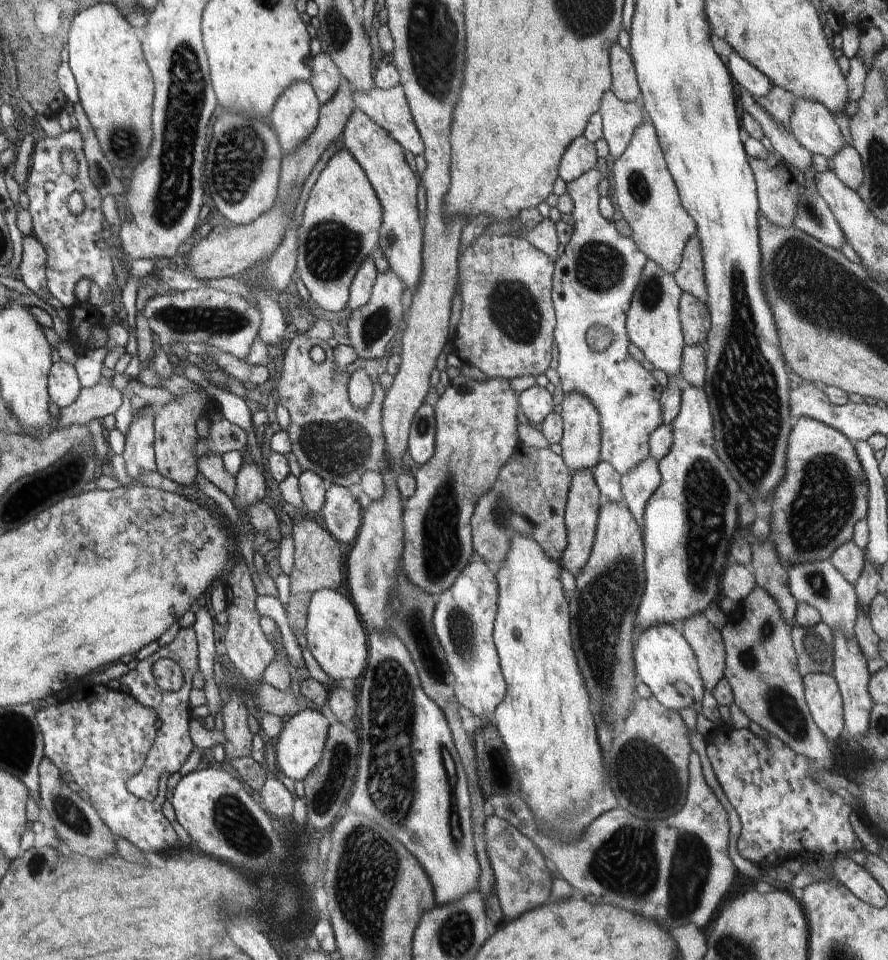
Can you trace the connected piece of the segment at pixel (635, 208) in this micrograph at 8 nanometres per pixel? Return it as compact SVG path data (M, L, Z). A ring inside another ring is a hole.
M643 121L636 128L630 145L614 162L610 178L618 210L632 229L636 247L666 273L679 270L686 244L696 236L692 216L681 206L677 187L668 171L654 126Z

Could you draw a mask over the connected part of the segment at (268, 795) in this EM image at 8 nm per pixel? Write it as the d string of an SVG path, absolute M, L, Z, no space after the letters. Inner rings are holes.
M269 775L267 782L260 792L263 807L270 816L276 818L286 818L293 814L293 805L296 796L291 794L287 788L274 776Z

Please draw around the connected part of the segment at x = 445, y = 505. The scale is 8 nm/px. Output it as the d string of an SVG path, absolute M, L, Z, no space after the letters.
M459 374L433 407L436 450L414 474L416 492L402 506L405 548L401 559L408 581L432 597L449 590L472 563L470 518L478 498L494 486L498 470L510 460L519 442L518 395L506 378L478 382Z

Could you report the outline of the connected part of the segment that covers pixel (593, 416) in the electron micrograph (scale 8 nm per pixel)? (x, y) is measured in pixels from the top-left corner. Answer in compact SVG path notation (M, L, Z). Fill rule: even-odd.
M570 392L564 396L562 401L561 418L563 420L563 436L560 444L562 445L562 458L571 472L578 470L592 470L600 461L601 452L601 429L600 414L596 406L582 394Z

